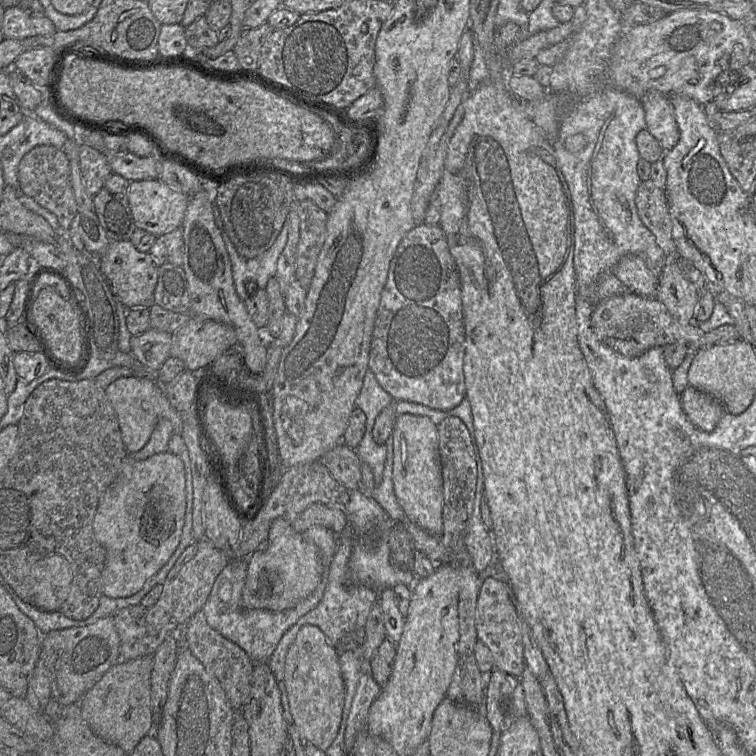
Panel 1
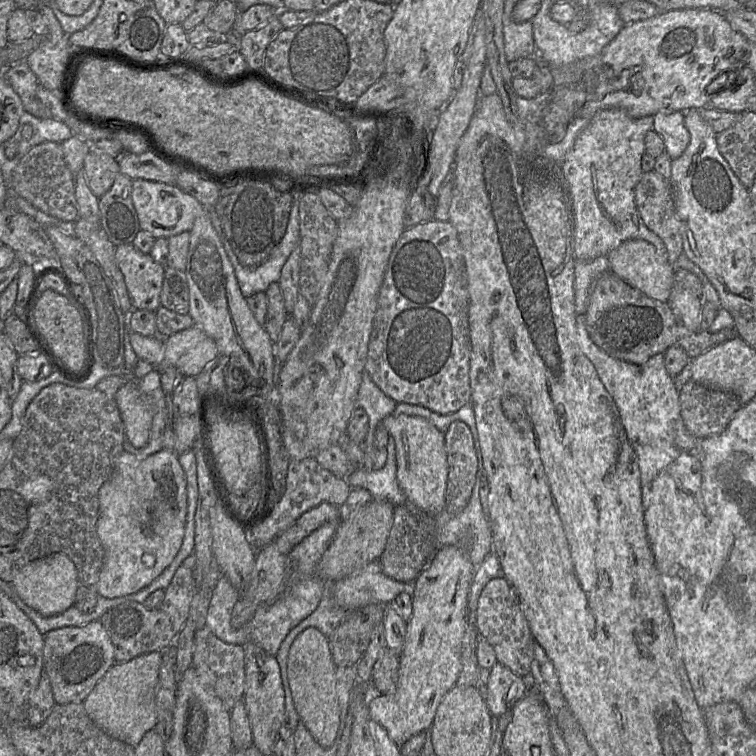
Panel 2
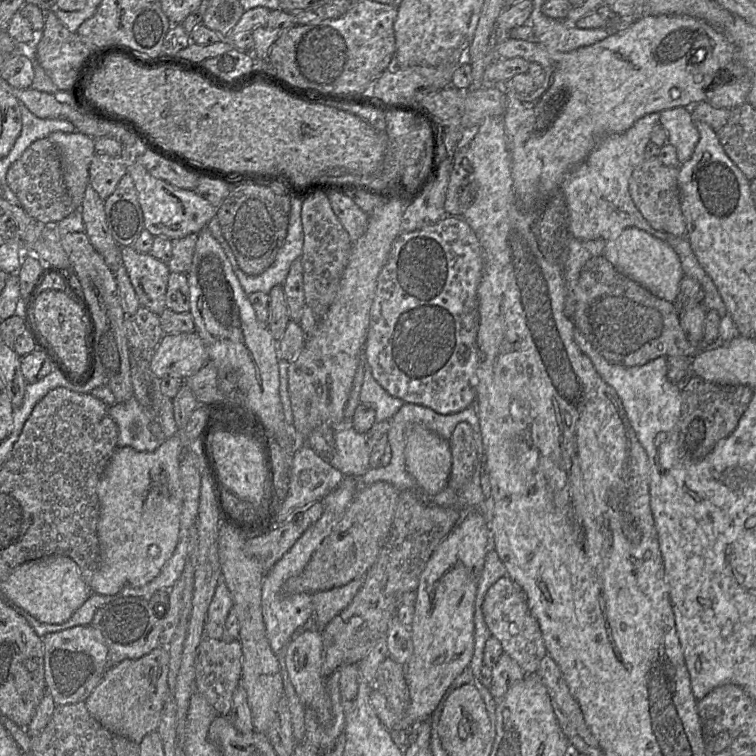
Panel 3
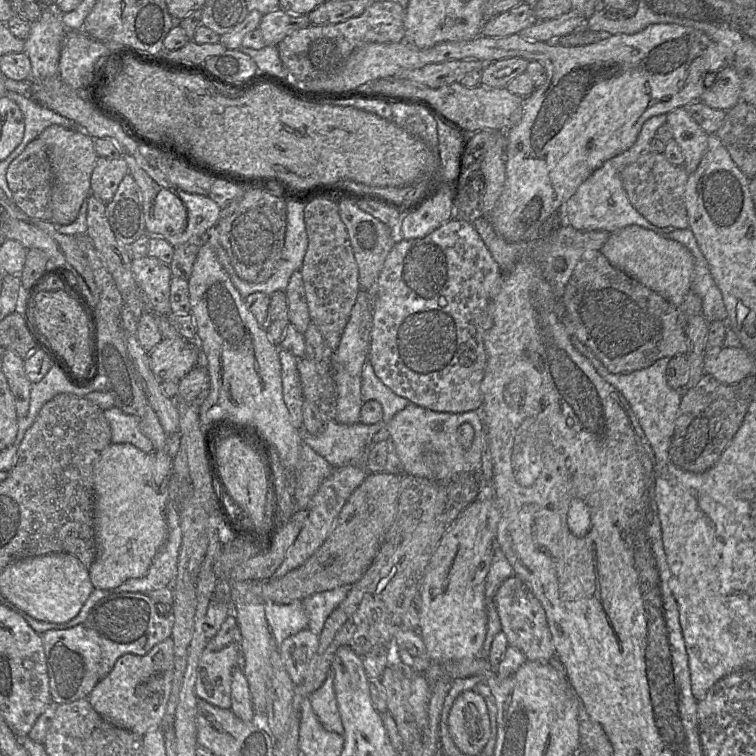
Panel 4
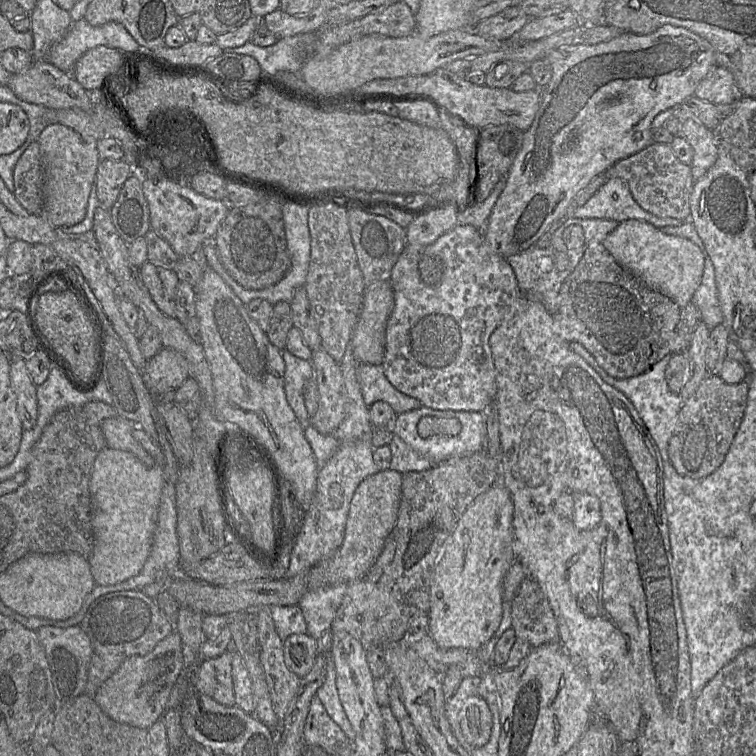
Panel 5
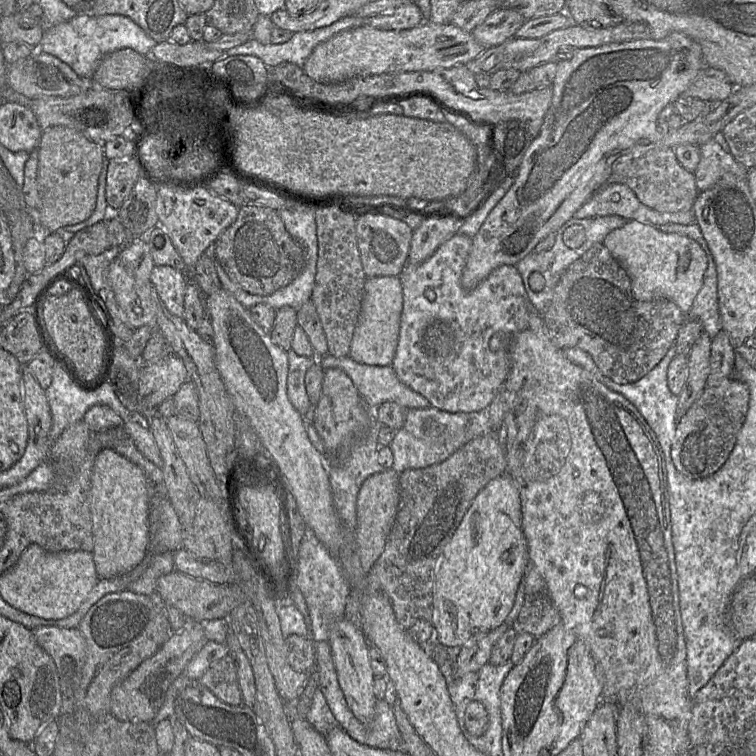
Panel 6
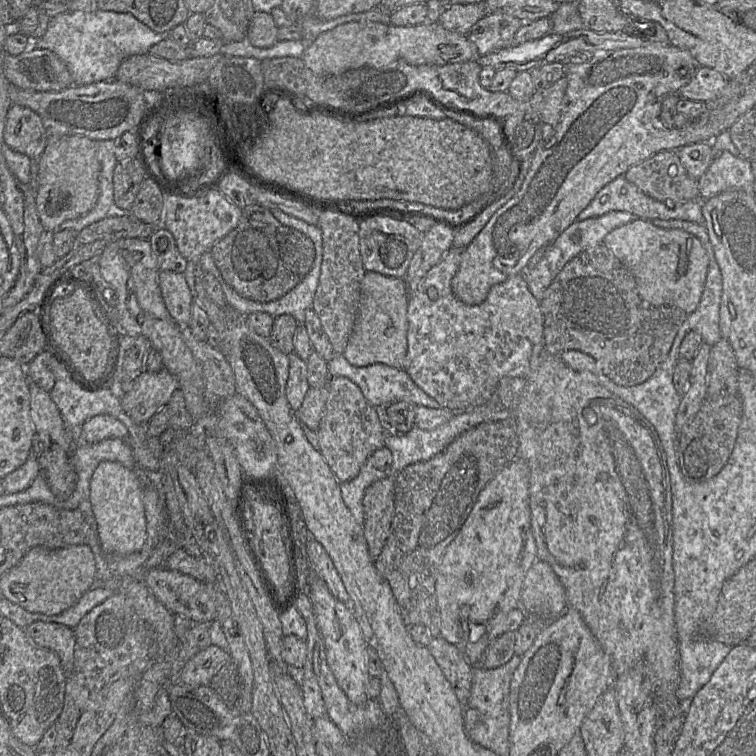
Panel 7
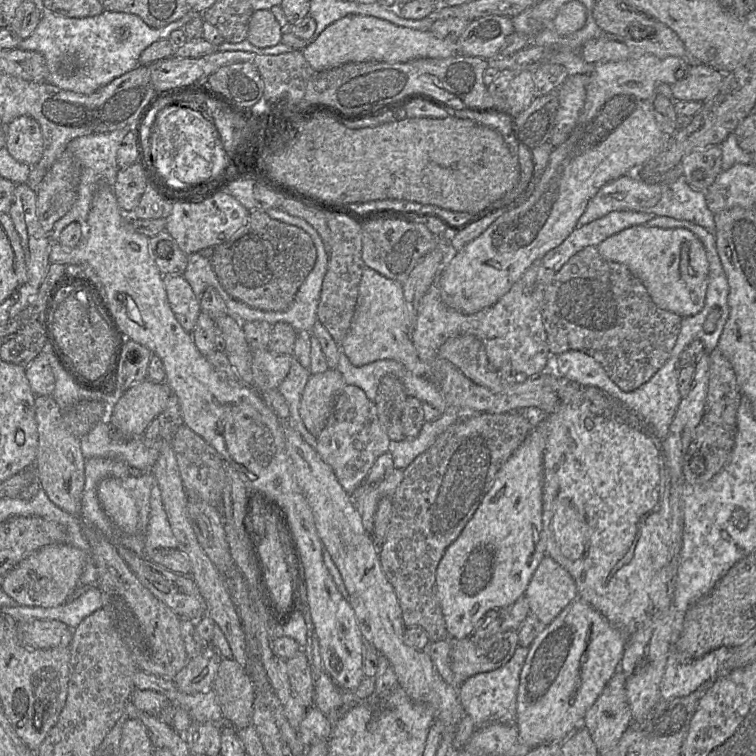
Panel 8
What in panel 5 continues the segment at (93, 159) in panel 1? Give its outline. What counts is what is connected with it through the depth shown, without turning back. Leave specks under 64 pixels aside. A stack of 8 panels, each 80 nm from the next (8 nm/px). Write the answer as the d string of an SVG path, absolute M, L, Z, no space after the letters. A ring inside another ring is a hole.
M102 159L99 162L95 188L99 206L111 209L125 181L135 172L135 166L124 160Z

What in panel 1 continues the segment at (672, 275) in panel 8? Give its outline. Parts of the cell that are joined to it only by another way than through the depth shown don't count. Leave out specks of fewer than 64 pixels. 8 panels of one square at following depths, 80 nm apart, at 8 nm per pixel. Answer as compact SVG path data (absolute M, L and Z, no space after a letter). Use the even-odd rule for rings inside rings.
M625 255L614 266L613 273L633 293L654 297L657 292L660 276L656 276L640 256Z

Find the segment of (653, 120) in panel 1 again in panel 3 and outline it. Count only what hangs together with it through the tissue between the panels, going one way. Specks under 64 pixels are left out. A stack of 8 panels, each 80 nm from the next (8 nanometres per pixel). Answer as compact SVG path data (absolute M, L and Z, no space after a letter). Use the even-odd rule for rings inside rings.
M677 107L659 114L659 124L668 134L667 143L675 147L680 164L687 162L699 141L699 132L690 108Z

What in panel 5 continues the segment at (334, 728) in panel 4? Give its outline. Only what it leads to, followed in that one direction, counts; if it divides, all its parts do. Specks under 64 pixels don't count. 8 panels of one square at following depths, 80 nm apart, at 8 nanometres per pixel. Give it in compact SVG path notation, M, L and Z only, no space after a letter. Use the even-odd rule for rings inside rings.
M327 658L326 675L323 684L316 692L331 719L342 729L350 741L355 738L355 732L340 702L336 686L336 670L332 658Z

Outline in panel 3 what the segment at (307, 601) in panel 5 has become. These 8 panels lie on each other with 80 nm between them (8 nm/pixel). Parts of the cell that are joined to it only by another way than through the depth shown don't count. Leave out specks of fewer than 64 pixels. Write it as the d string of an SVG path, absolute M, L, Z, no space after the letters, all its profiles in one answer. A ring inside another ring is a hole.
M359 577L343 586L313 593L313 620L317 626L324 627L340 614L351 603L363 583L364 577Z

